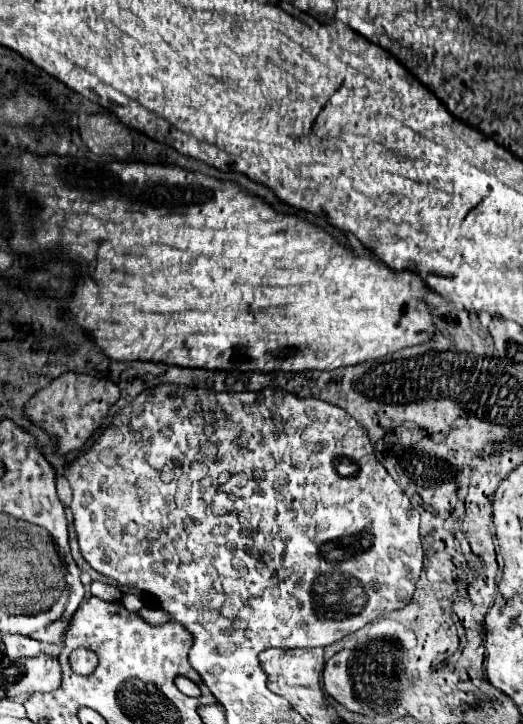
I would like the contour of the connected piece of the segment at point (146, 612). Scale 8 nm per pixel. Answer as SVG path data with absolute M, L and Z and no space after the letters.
M142 608L138 612L150 626L160 626L168 620L168 614L164 614L164 610L152 610L152 608Z

